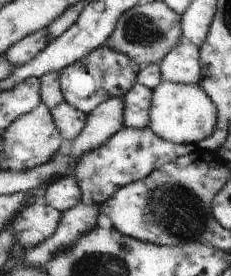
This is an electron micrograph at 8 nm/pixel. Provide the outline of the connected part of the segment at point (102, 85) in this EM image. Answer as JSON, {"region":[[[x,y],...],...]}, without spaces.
{"region":[[[109,45],[100,46],[76,64],[68,66],[61,72],[61,81],[66,95],[66,100],[76,108],[91,113],[98,106],[104,104],[110,98],[125,98],[128,92],[139,83],[143,67],[136,60],[132,60],[128,54],[118,52]]]}

